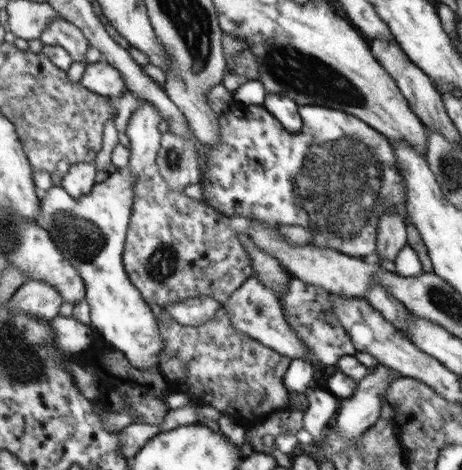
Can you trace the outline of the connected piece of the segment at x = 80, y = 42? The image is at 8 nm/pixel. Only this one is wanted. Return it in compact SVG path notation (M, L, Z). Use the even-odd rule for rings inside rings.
M61 17L53 18L51 23L45 26L39 38L44 45L65 49L73 61L85 63L85 55L90 43L83 32L70 21Z

